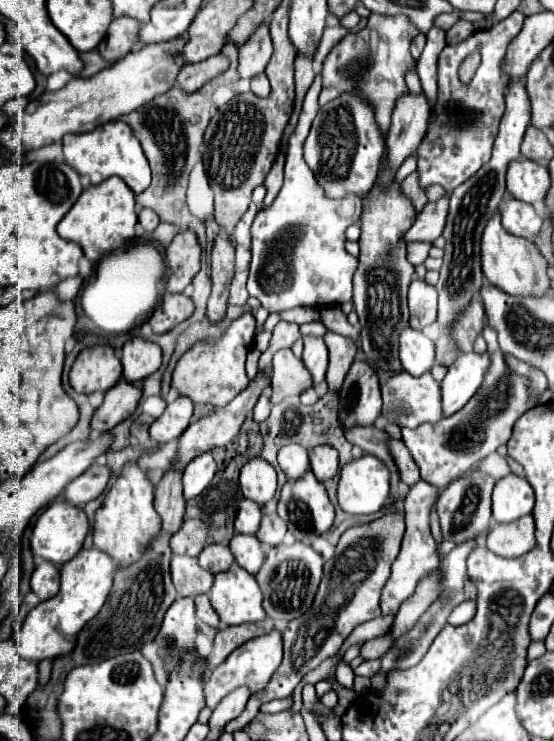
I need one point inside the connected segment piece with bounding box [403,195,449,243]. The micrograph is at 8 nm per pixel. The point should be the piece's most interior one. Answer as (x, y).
(429, 224)

